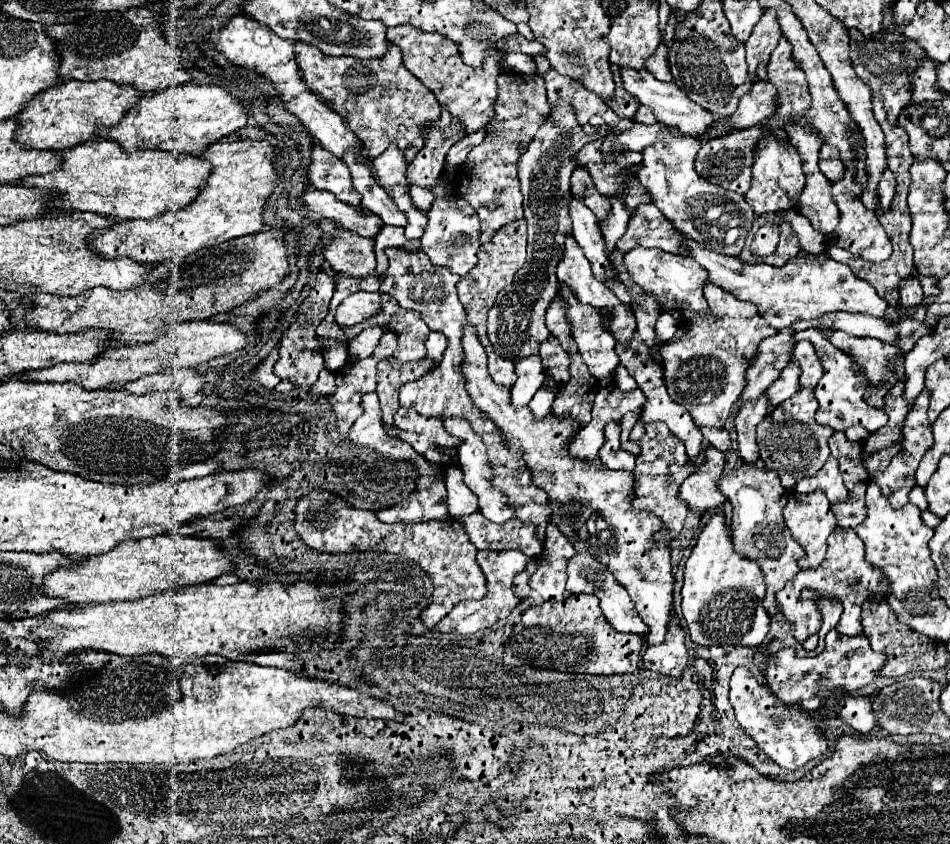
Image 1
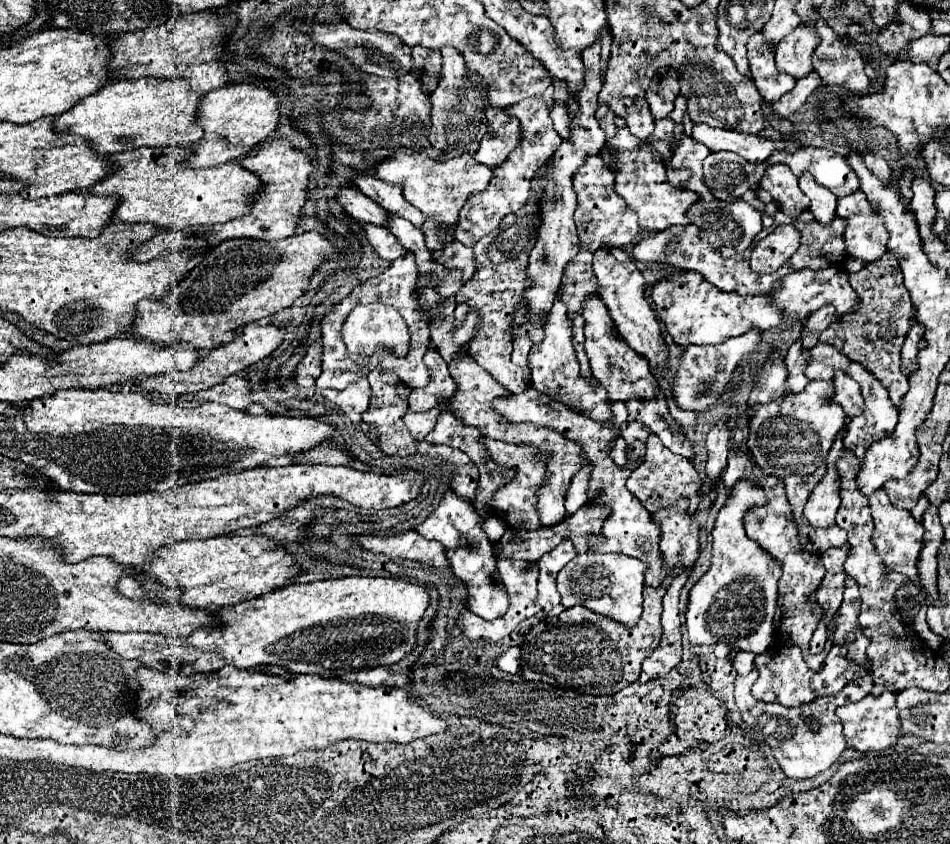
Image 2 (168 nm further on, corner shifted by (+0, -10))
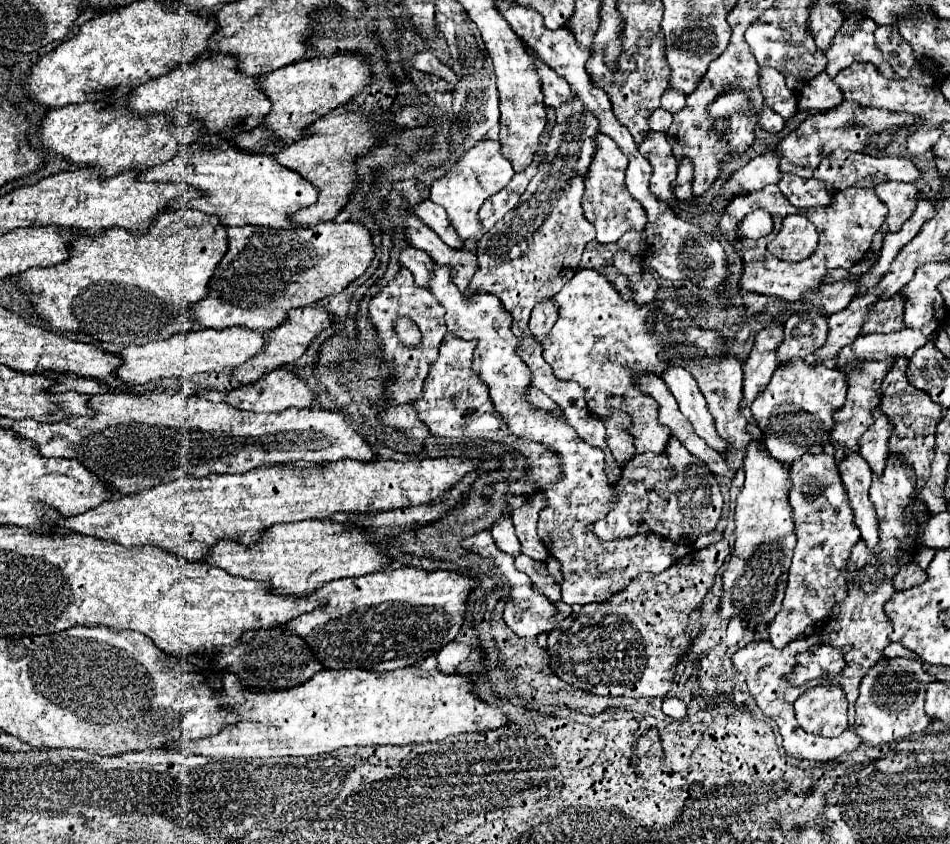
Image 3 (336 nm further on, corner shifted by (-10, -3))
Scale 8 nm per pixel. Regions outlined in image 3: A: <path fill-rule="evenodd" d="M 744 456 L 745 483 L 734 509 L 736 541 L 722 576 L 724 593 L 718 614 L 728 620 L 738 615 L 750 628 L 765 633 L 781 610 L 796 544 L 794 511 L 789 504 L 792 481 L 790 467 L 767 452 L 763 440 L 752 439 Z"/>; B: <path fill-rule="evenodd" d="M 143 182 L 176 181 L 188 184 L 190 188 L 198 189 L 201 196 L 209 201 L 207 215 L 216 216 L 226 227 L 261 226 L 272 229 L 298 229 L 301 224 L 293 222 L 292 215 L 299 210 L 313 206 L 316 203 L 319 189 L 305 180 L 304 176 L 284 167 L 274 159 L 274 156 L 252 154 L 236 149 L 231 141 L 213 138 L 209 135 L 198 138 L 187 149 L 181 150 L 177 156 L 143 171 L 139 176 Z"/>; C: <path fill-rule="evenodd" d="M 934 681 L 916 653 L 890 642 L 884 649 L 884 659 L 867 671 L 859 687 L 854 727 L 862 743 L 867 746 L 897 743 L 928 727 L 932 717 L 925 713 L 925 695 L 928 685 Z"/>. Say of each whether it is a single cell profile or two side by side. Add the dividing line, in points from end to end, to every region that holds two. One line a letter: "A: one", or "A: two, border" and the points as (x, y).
A: one
B: one
C: two, border (884, 658), (903, 656), (917, 659), (921, 662)

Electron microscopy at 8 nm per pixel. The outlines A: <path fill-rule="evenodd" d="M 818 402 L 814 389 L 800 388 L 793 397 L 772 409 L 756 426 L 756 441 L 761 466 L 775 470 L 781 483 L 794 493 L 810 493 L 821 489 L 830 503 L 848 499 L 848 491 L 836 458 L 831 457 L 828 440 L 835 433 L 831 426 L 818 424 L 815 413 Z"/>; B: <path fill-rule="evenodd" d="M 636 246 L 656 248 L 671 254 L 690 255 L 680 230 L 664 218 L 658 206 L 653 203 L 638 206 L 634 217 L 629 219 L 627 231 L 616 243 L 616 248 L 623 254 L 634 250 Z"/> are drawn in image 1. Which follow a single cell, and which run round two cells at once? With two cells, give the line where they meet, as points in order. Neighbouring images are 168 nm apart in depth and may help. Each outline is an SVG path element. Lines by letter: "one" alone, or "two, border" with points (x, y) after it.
A: two, border (829, 454), (816, 472), (801, 478), (795, 484), (793, 491)
B: one

